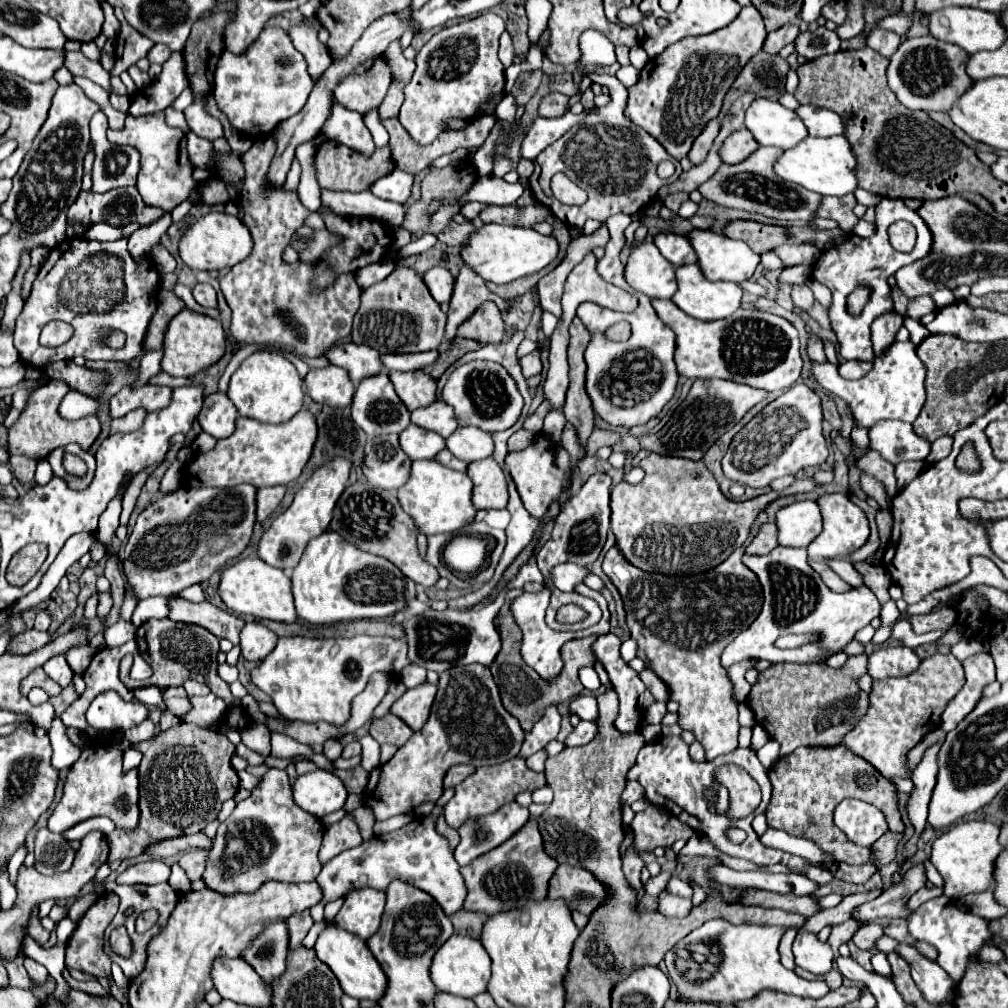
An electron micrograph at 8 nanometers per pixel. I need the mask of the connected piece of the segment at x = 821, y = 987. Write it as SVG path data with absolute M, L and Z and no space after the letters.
M710 919L690 935L686 935L682 941L678 941L668 953L666 953L666 967L670 973L672 983L678 987L682 999L690 1001L716 1001L716 1003L728 1003L734 1005L736 1001L746 1001L758 995L762 989L776 989L782 993L792 993L800 997L824 997L830 989L824 981L806 981L798 977L794 971L788 971L780 963L778 943L784 935L784 927L768 927L768 925L732 925L724 919Z

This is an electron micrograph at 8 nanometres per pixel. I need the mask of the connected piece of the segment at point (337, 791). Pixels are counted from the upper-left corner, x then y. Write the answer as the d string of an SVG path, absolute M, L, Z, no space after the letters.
M324 769L300 775L292 785L292 793L296 805L318 819L336 809L342 809L348 797L342 781Z

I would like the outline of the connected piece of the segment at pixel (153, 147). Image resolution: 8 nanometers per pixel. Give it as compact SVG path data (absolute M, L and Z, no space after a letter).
M152 113L142 117L126 117L126 127L122 131L108 128L106 137L114 145L132 145L142 155L142 169L138 175L138 191L146 205L160 207L164 211L172 211L184 199L190 197L192 189L198 185L192 177L192 163L186 153L186 133L176 127L168 127L164 121L164 113Z

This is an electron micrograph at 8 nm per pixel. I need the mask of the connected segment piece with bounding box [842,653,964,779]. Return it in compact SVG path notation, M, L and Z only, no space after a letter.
M936 653L926 657L920 667L898 679L874 681L870 691L868 713L856 723L848 735L844 735L842 745L846 745L854 755L870 761L884 777L906 777L908 769L904 765L906 753L932 729L940 727L940 717L948 701L964 685L964 667L952 653Z

